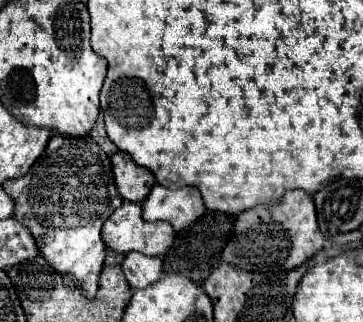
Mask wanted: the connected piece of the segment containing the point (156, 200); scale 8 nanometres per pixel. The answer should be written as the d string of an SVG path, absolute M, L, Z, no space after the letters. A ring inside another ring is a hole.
M155 185L141 209L145 221L167 221L175 231L181 231L203 215L205 205L195 187L167 189Z

